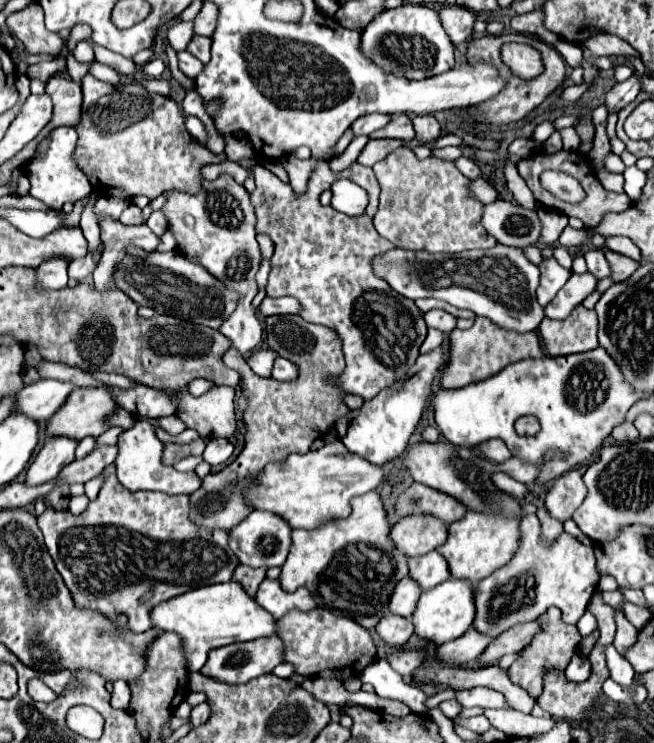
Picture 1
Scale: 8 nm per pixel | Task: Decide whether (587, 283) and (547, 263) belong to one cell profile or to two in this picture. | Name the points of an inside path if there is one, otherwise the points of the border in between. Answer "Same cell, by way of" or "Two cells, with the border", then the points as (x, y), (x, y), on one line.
Two cells, with the border (544, 307), (547, 307), (547, 305), (556, 297), (556, 294), (558, 294), (558, 292), (564, 287), (564, 284), (568, 282), (570, 276), (573, 273)

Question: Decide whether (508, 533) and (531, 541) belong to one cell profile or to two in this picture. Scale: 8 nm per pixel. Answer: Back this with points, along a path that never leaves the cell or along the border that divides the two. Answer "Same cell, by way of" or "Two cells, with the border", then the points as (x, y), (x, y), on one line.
Two cells, with the border (495, 571), (505, 566), (520, 549), (522, 539), (520, 524), (522, 523), (522, 518), (528, 514), (536, 514)

